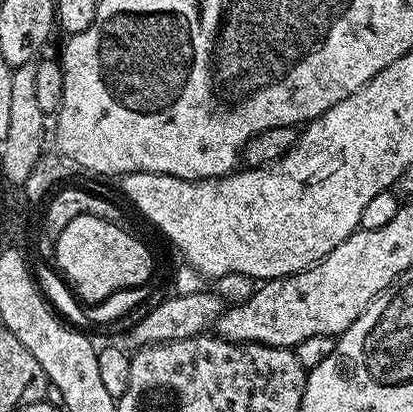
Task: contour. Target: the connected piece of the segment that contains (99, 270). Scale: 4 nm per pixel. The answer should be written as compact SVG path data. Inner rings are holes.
M77 216L55 240L54 265L83 304L98 303L115 292L152 281L155 262L150 248L137 235L121 227L119 222L101 220L97 216Z

